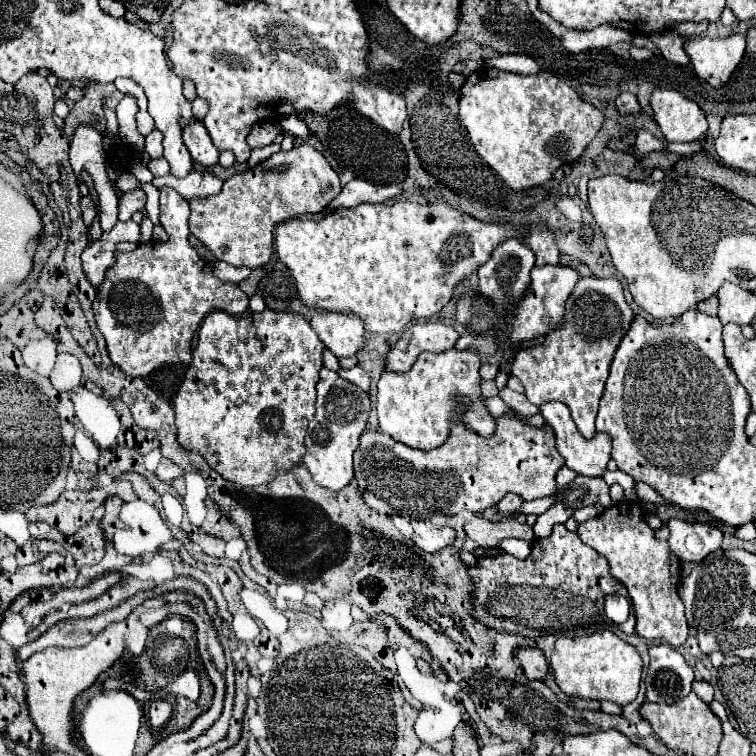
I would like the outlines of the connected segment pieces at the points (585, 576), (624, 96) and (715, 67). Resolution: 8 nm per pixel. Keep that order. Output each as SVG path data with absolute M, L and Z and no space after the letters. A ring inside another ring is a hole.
M561 523L553 527L553 533L549 537L533 541L531 555L525 561L501 553L497 557L479 557L475 567L467 565L467 571L473 583L471 615L489 629L521 637L529 637L529 627L525 627L521 619L497 619L497 615L493 615L493 611L497 611L497 599L493 599L493 595L501 595L501 587L541 587L541 591L553 591L553 595L569 595L569 599L589 599L589 603L597 603L597 607L603 607L605 597L611 595L611 591L629 599L627 589L621 583L615 583L615 579L611 577L607 561L597 555L597 551L581 543L579 535L567 531L567 527Z
M621 93L617 95L617 109L621 113L639 113L639 101L631 93Z
M735 33L725 39L695 37L685 43L685 53L697 77L705 79L711 87L723 87L745 53L745 35Z

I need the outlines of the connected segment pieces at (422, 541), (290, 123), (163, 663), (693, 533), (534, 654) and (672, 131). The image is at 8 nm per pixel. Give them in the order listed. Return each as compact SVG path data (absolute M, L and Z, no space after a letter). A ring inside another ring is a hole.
M411 521L411 527L413 527L411 541L427 553L437 553L455 539L455 531L443 523Z
M289 115L289 117L283 117L281 119L281 127L285 129L285 131L291 131L293 135L297 135L297 137L303 137L303 139L307 139L311 133L309 133L309 127L299 119L299 117L295 117L295 115Z
M173 615L161 621L159 625L151 627L145 651L135 659L135 663L139 671L145 671L143 675L147 677L147 681L153 681L151 685L159 685L159 687L167 687L173 681L173 677L185 669L185 665L201 665L193 623L189 619L181 619L179 615ZM173 653L175 653L175 659L173 659Z
M671 519L667 525L671 529L669 547L681 561L701 563L709 553L721 547L723 535L717 527L707 523L687 523L681 519Z
M517 649L515 657L529 679L545 679L549 667L541 649Z
M655 89L651 95L653 119L665 141L695 141L707 131L707 121L697 103L677 91Z

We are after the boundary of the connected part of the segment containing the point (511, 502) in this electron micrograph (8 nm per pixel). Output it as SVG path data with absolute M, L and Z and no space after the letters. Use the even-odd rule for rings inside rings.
M509 493L509 495L505 495L505 497L497 503L497 509L499 509L501 513L513 513L513 511L517 511L521 505L523 505L521 497Z

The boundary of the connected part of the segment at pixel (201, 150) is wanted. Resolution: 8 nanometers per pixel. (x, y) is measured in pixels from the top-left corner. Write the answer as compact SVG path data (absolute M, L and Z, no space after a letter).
M191 121L183 129L183 141L191 153L191 159L203 167L211 167L219 161L219 149L211 143L209 133L201 121Z

